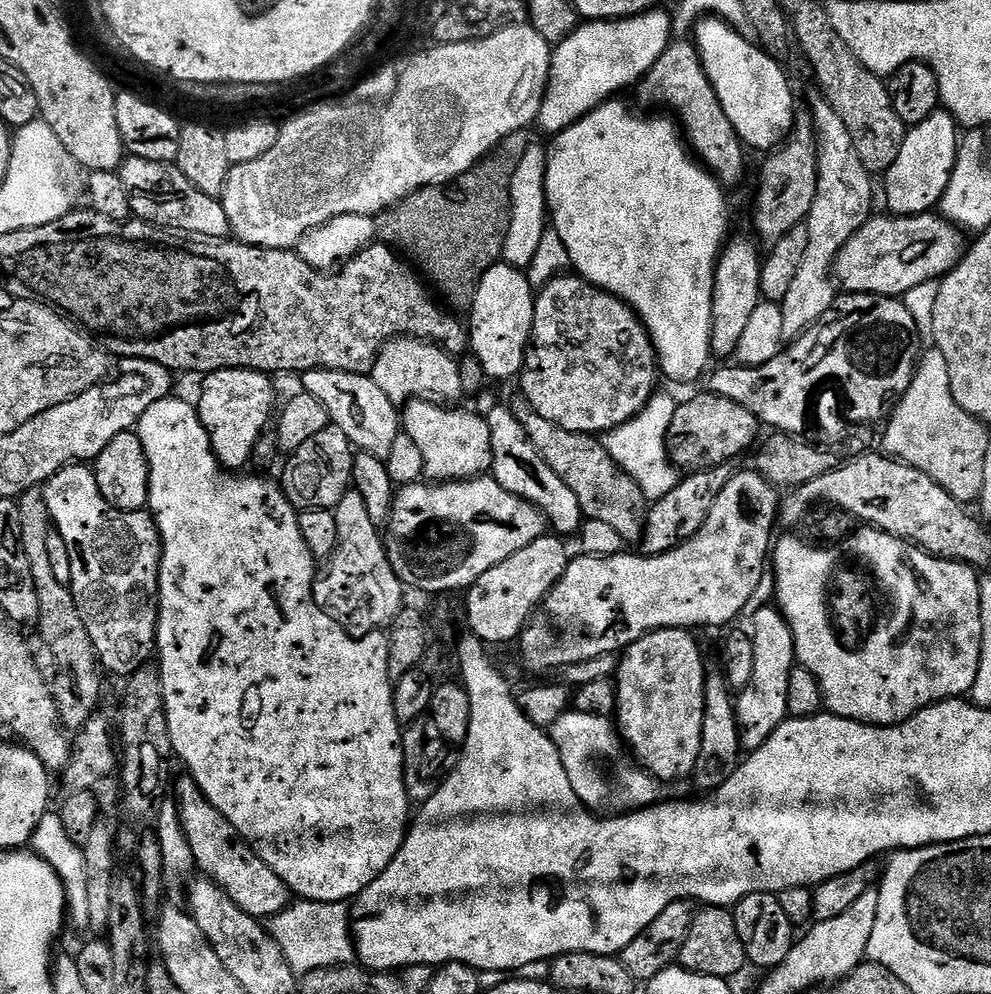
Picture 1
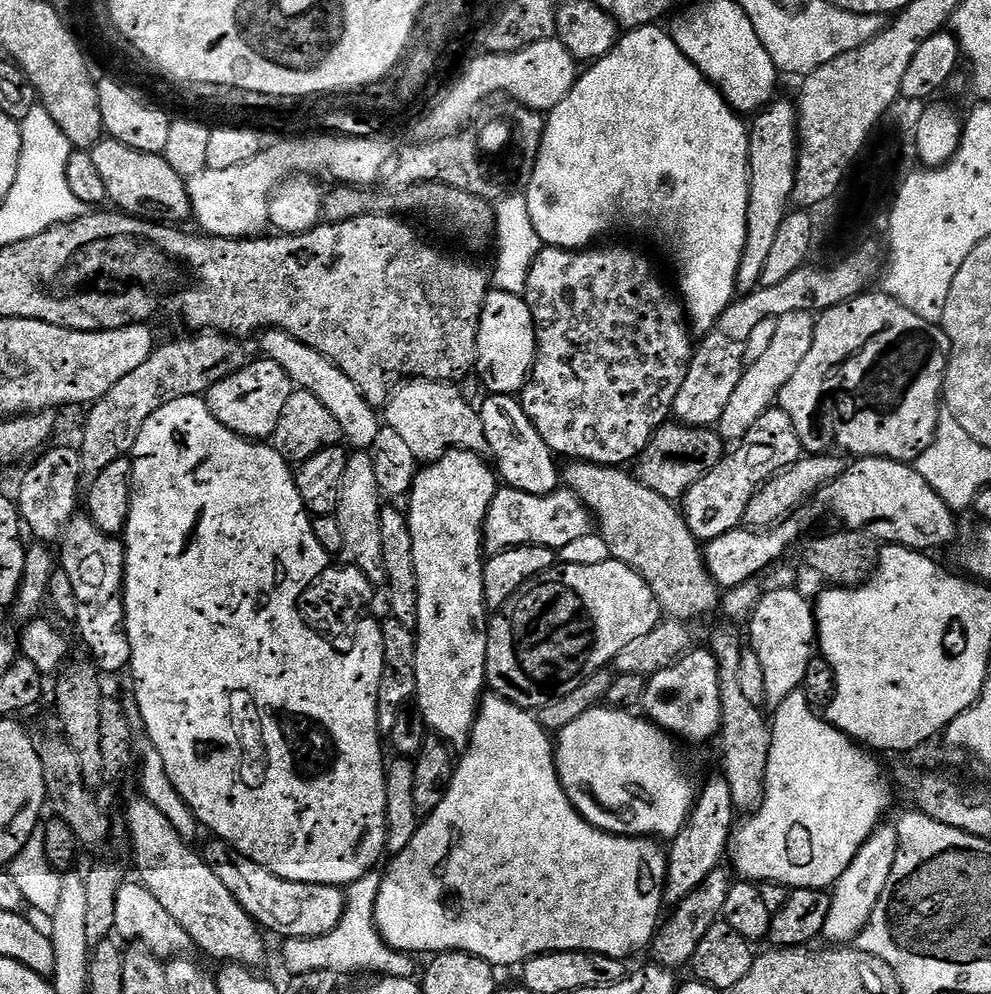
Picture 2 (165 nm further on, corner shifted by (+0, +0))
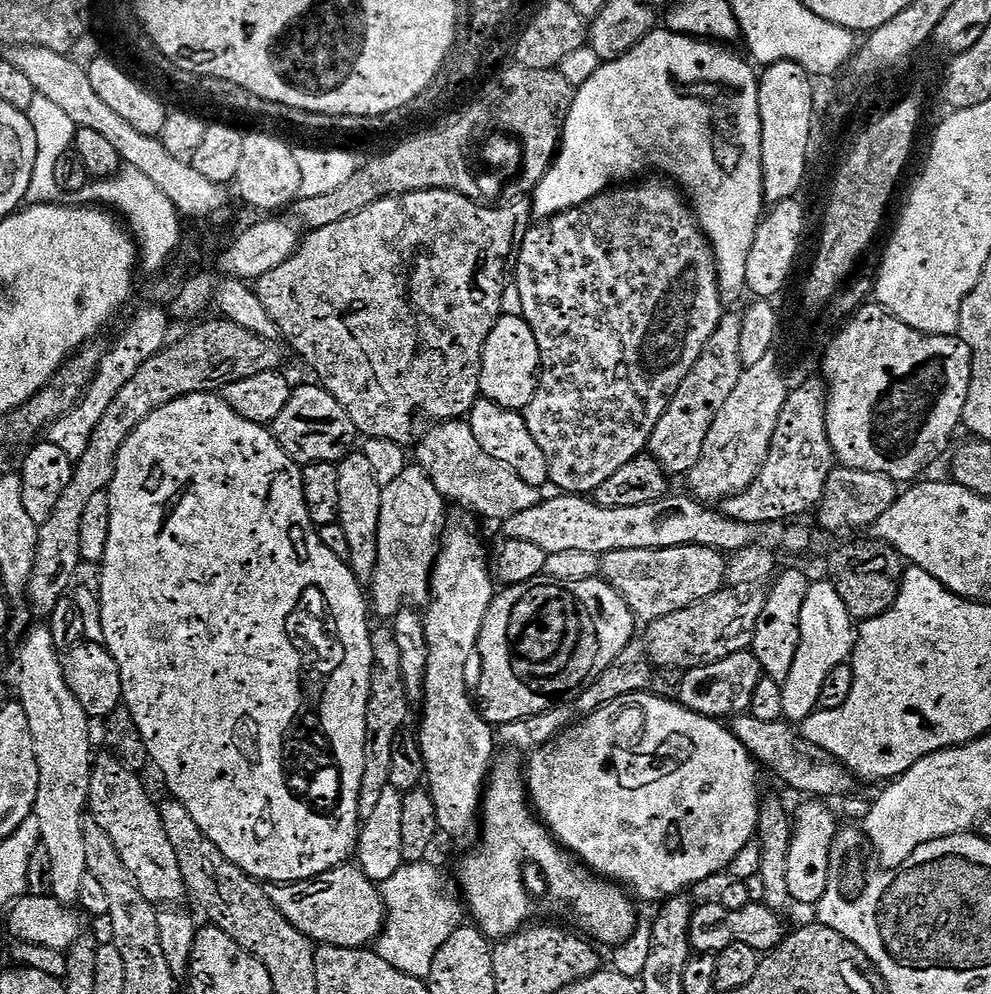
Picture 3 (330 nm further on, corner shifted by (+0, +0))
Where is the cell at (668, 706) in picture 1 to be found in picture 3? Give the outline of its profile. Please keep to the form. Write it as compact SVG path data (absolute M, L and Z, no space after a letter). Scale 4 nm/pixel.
M751 650L730 654L713 664L687 669L681 675L684 677L680 680L678 700L694 714L724 722L733 716L743 716L747 713L750 698L754 698L754 686L758 686L761 675L760 663Z

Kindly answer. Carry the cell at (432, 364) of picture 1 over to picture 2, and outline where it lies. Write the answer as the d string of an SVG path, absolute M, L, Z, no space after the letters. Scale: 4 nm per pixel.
M452 382L405 383L393 393L386 405L386 424L398 430L399 436L410 445L417 462L438 460L452 448L481 454L489 451L479 411L466 406L459 387Z

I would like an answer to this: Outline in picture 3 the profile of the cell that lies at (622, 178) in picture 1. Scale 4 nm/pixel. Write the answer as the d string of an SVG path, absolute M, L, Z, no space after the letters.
M654 30L641 44L617 60L601 63L590 82L575 89L572 109L564 120L559 152L552 161L551 170L530 197L531 215L536 218L557 216L608 191L619 181L616 180L619 176L632 176L643 168L653 168L656 171L653 173L671 178L686 197L700 231L716 253L721 297L731 301L745 295L748 287L746 258L750 258L754 234L766 211L762 122L758 106L760 81L757 69L743 55L740 57L728 48L731 47L717 46L695 36Z

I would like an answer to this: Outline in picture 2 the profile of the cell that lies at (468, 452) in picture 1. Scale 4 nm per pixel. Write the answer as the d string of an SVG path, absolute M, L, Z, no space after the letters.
M452 448L417 471L412 490L406 497L410 538L414 538L414 570L418 574L418 622L414 629L418 686L414 704L427 722L429 733L456 750L467 748L476 715L480 713L480 701L486 692L490 609L484 589L484 523L498 491L498 476L493 465L484 459L481 453Z

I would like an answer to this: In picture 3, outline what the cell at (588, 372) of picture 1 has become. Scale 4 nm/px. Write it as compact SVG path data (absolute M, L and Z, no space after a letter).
M660 178L652 179L656 180L644 180L637 188L613 186L582 206L541 219L536 225L533 223L523 233L514 256L514 287L521 295L523 317L534 330L534 338L540 351L540 374L536 382L536 393L527 408L523 409L522 415L530 434L534 434L534 442L538 442L538 450L546 454L551 487L556 487L553 489L564 494L595 493L596 488L606 482L606 478L622 470L626 462L647 449L654 434L654 426L658 426L662 414L666 414L668 403L674 398L678 386L682 386L686 374L690 374L694 362L698 362L702 350L706 350L710 334L714 334L720 317L726 311L725 301L720 295L720 279L716 273L716 253L700 231L691 207L671 183Z

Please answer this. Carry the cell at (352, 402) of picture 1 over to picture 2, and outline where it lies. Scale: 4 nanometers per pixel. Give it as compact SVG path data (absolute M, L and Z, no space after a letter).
M281 328L261 331L258 338L260 348L264 351L261 353L267 359L278 362L278 366L286 370L286 374L299 391L314 394L314 398L318 398L318 402L322 402L322 406L326 406L326 410L330 410L330 414L338 418L338 426L342 426L344 440L352 443L353 449L371 449L382 427L381 413L373 408L370 402L366 402L362 390L358 390L358 386L354 386L354 382L346 378L343 370L337 368L322 354L318 354L318 350L298 342L298 338L286 334Z

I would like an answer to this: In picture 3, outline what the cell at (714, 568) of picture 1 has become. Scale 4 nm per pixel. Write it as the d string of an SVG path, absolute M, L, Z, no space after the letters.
M541 578L539 580L531 580L525 584L509 584L500 591L497 591L492 597L492 605L482 622L480 640L476 644L478 660L480 656L480 696L478 692L478 707L480 715L493 726L512 724L516 720L524 720L528 716L537 716L543 712L549 712L551 708L557 706L571 705L577 695L586 691L609 668L614 662L614 658L618 658L618 654L622 654L622 650L626 650L628 643L637 635L636 624L638 625L638 617L632 613L630 606L603 578L583 580L582 582L562 582L561 580L553 580L551 578Z

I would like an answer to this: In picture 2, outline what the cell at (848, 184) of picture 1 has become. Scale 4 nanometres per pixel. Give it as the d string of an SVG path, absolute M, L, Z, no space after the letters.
M791 312L776 317L778 327L774 333L774 339L766 354L758 358L758 362L748 364L742 374L742 382L734 390L726 410L722 414L718 431L721 440L725 442L739 442L745 434L779 401L780 391L802 366L806 354L810 354L810 346L814 346L814 330L816 329L817 317L810 312Z

